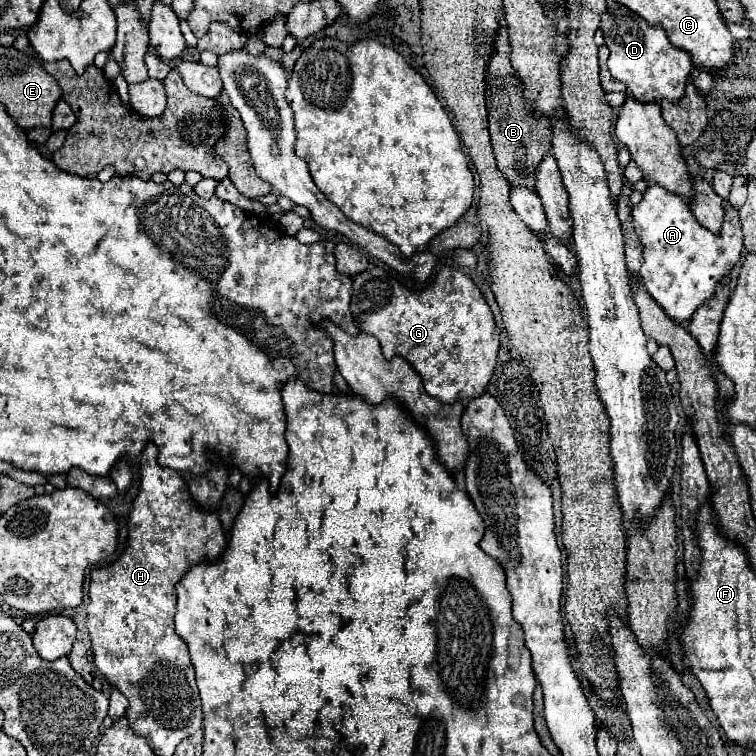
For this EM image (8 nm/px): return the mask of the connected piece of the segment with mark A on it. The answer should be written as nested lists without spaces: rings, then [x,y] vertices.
[[[651,184],[647,192],[643,194],[643,200],[633,206],[633,226],[635,232],[643,244],[643,266],[641,266],[641,280],[651,298],[663,306],[665,314],[675,320],[677,324],[685,324],[691,320],[693,312],[703,306],[713,294],[715,286],[733,270],[733,266],[739,262],[741,252],[743,252],[743,232],[741,232],[741,222],[739,222],[739,212],[733,208],[729,202],[725,202],[725,220],[723,228],[719,234],[713,234],[711,230],[703,228],[693,212],[689,210],[689,204],[679,196],[669,190],[665,190],[659,184]]]

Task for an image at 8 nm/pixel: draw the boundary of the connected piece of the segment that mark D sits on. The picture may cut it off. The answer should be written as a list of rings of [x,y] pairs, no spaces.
[[[617,6],[605,12],[601,18],[601,30],[605,36],[605,46],[609,48],[609,72],[627,84],[629,92],[639,102],[677,102],[685,94],[685,84],[691,74],[693,62],[685,50],[675,48],[661,26],[649,26],[641,16],[625,6]]]

